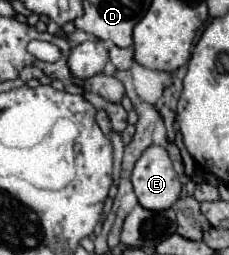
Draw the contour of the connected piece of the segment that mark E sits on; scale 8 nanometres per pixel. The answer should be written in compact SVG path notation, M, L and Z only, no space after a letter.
M162 146L144 150L132 172L134 192L138 202L150 210L168 210L178 198L182 184L172 168L168 152Z

